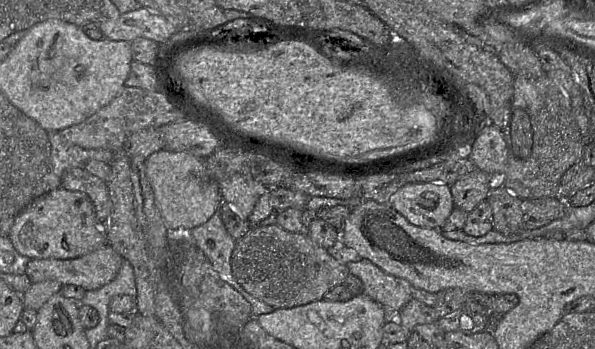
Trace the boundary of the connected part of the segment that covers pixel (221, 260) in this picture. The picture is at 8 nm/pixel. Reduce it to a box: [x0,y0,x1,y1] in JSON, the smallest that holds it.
[184,207,275,317]

